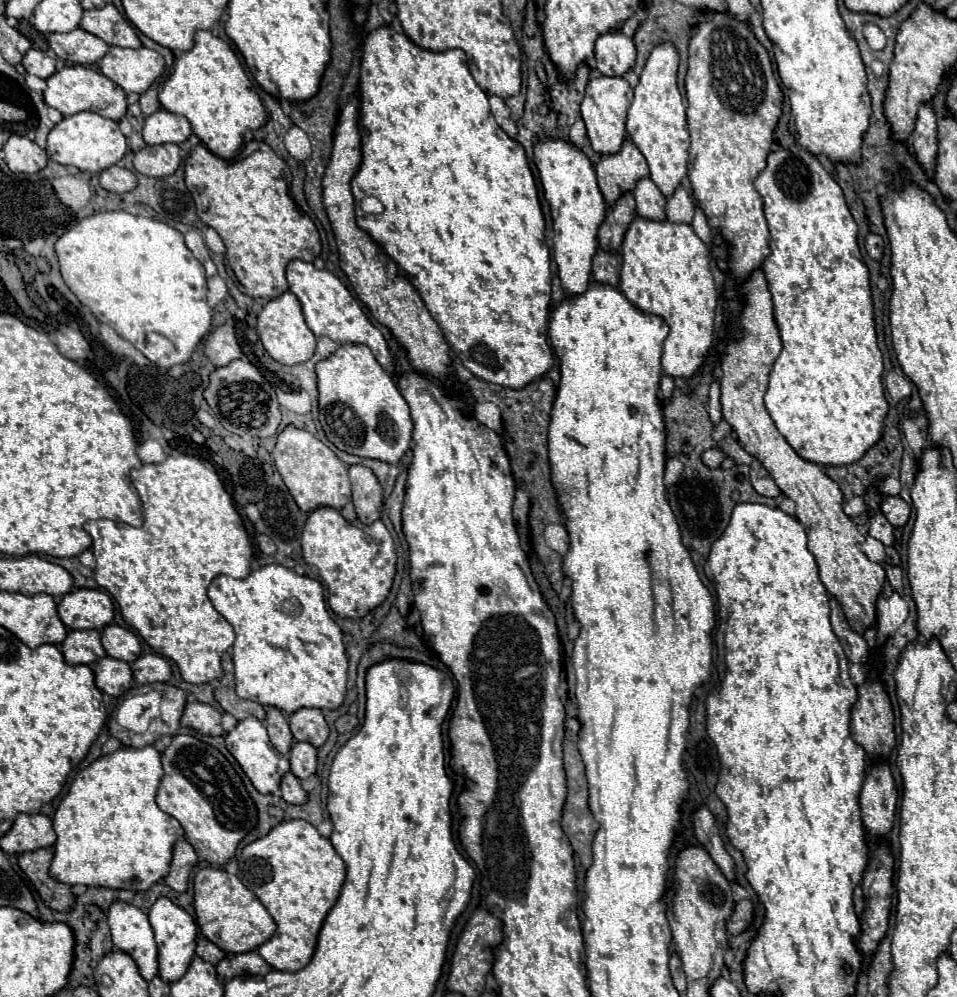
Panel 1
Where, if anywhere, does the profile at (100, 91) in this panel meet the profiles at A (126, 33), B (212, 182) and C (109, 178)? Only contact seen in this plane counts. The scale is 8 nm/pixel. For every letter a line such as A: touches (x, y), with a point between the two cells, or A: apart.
A: apart
B: apart
C: apart

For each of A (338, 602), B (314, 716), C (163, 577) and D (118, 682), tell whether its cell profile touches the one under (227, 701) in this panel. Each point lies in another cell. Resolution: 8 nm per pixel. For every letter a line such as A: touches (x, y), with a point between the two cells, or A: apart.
A: apart
B: apart
C: touches (221, 663)
D: apart

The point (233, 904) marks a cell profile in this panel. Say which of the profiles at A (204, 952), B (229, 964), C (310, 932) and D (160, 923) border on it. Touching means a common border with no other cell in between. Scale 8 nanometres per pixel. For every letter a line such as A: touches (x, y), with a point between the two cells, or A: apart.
A: touches (213, 943)
B: touches (241, 953)
C: touches (262, 905)
D: touches (197, 924)

